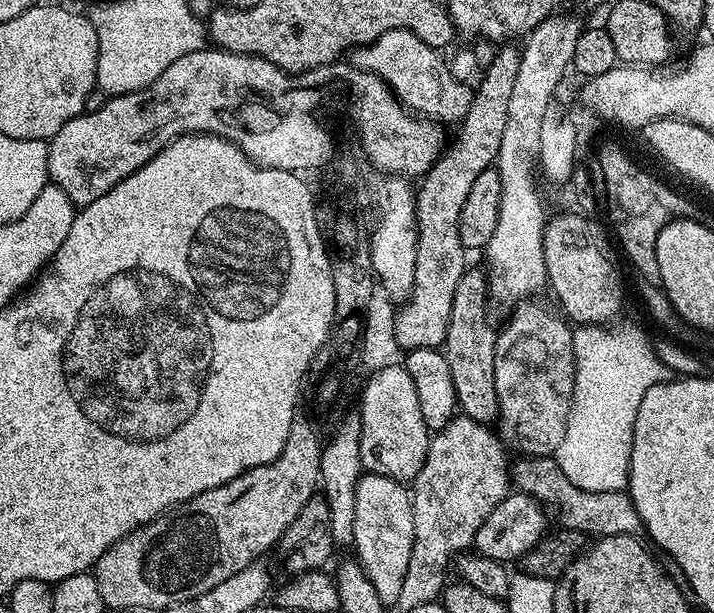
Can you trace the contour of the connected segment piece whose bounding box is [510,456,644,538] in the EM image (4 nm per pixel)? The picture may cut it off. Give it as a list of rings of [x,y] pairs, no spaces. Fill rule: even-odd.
[[[524,456],[510,464],[510,484],[515,491],[524,492],[549,509],[556,508],[559,523],[570,530],[578,530],[588,538],[602,536],[634,536],[644,532],[644,523],[627,491],[595,492],[582,490],[562,474],[558,462],[551,456]]]

